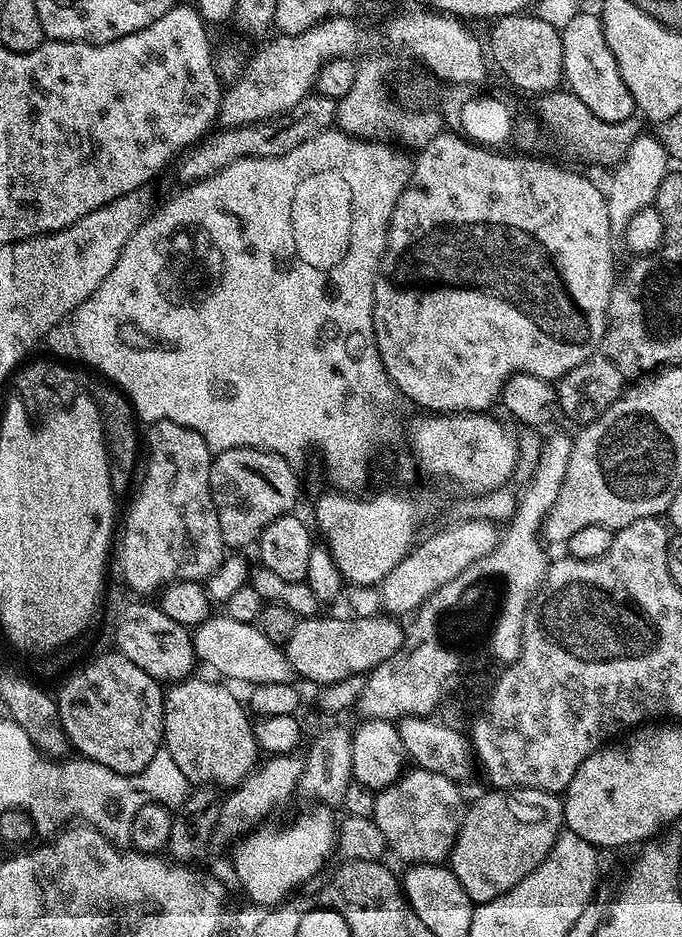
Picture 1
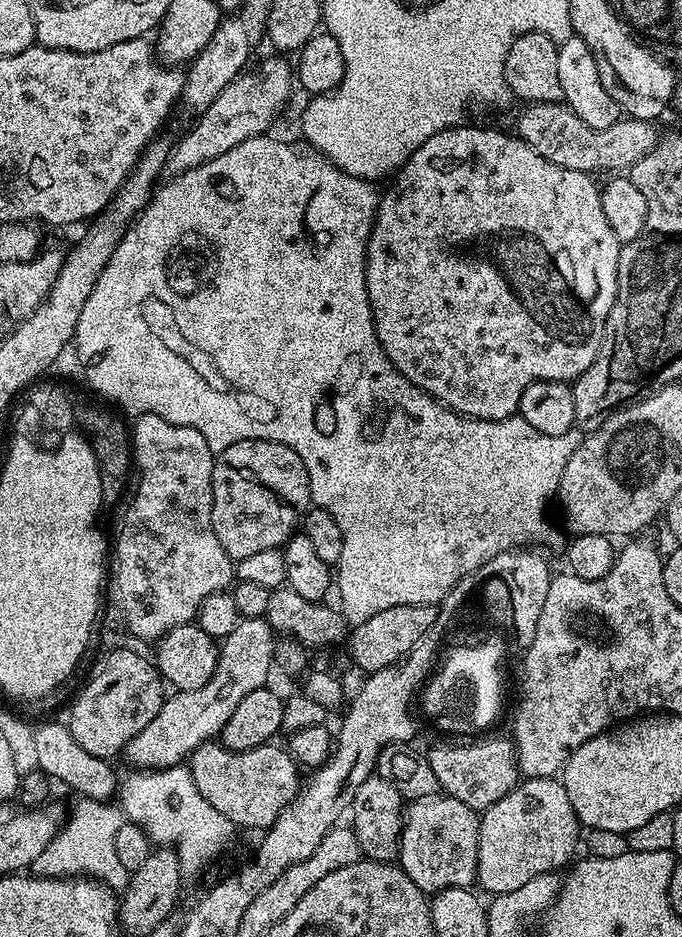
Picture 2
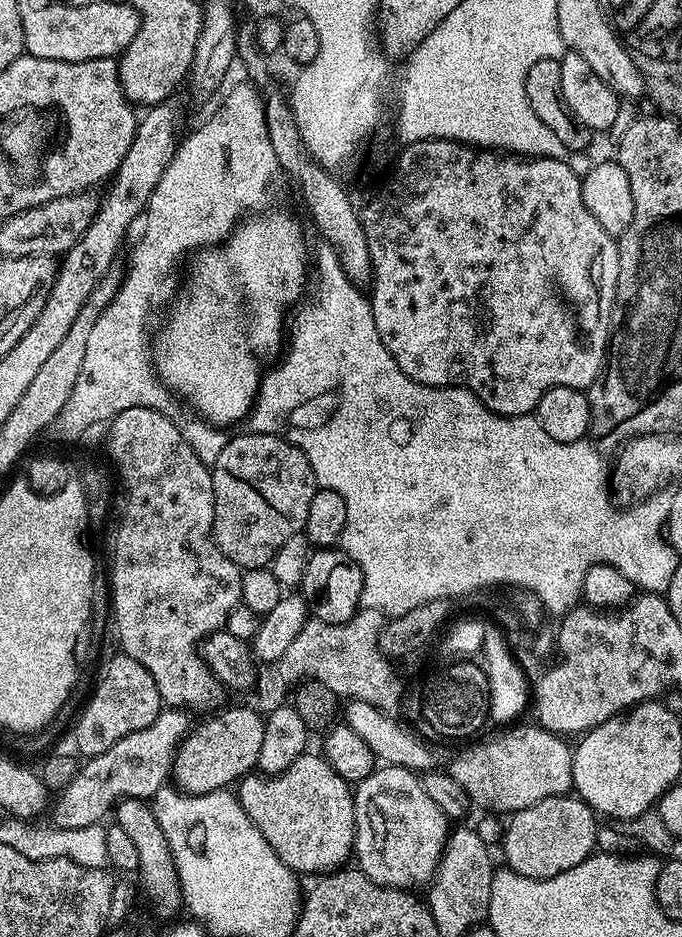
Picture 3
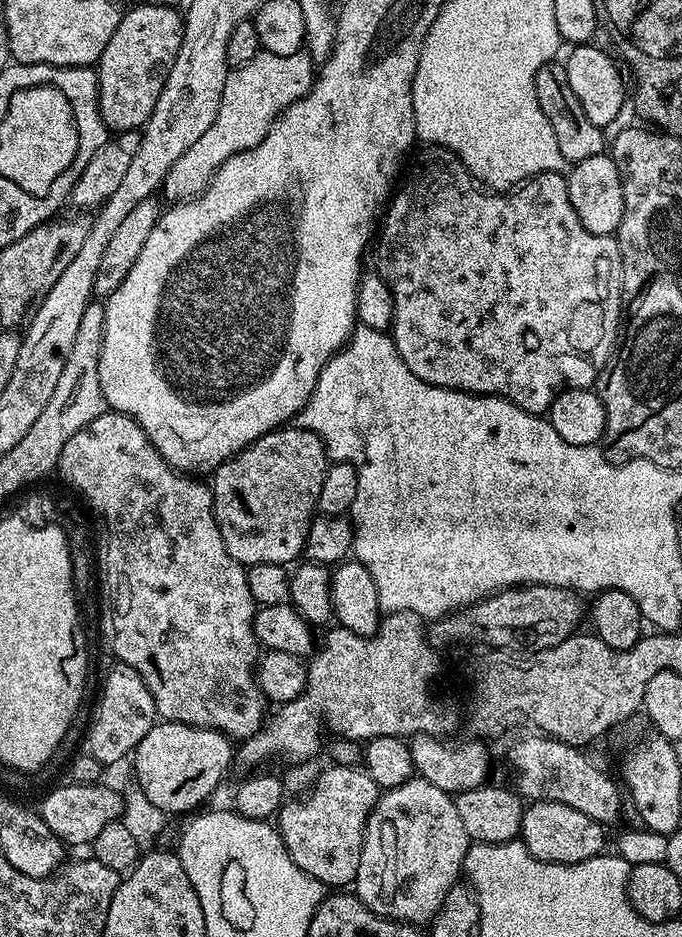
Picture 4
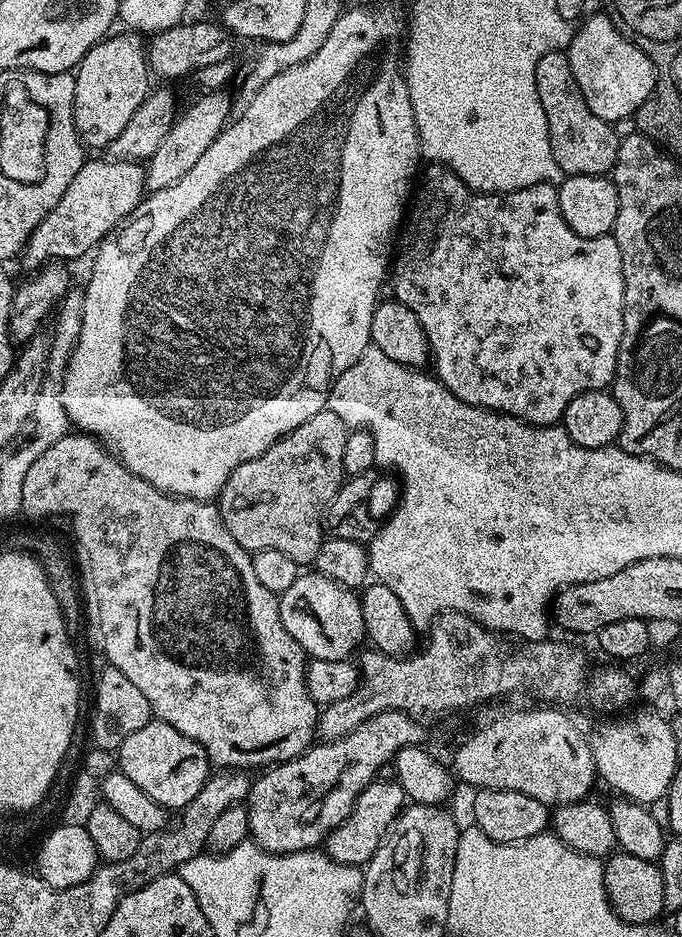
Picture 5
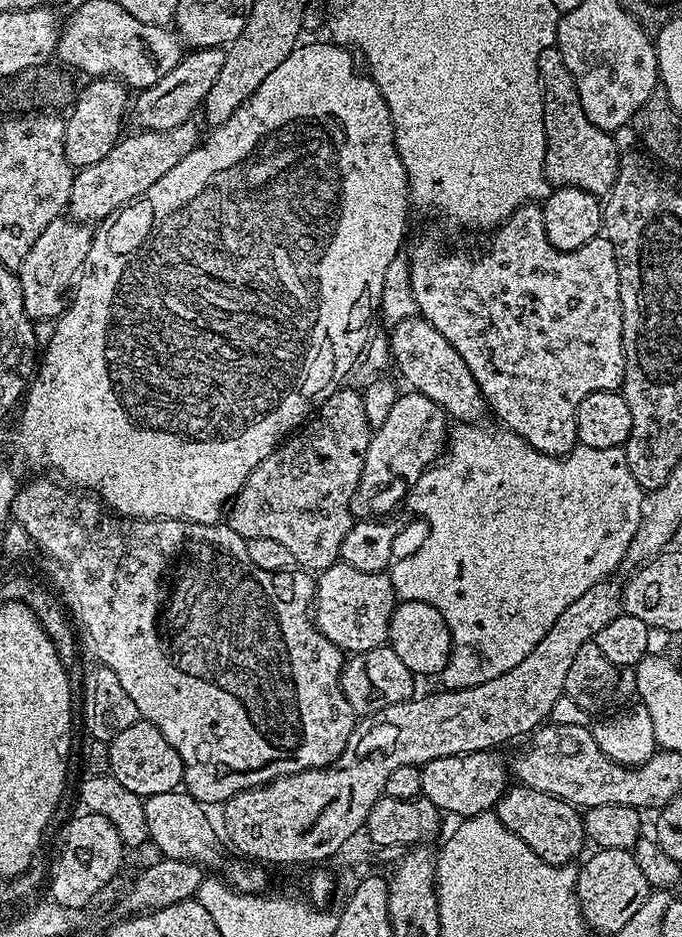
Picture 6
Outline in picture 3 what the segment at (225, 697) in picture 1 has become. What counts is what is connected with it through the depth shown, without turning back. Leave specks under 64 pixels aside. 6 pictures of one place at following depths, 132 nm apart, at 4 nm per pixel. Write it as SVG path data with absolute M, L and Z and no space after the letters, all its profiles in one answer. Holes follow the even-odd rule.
M303 754L282 773L249 774L239 781L242 810L270 842L274 854L297 874L327 874L349 863L356 846L356 801L349 781L336 773L323 755Z

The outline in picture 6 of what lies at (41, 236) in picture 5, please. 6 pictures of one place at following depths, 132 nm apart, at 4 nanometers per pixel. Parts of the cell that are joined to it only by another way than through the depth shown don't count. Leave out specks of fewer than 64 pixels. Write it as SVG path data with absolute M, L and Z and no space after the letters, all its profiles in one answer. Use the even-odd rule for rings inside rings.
M188 120L182 126L174 126L169 132L137 131L137 136L125 135L106 154L106 158L94 162L94 166L79 169L73 175L72 189L68 199L67 211L71 219L81 222L104 222L120 211L125 204L141 196L162 174L166 174L173 166L178 166L186 154L190 154L201 143L202 132L196 129L197 121Z

